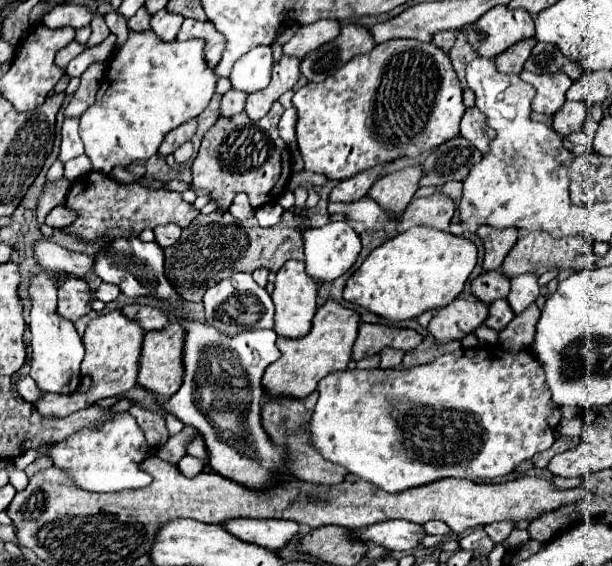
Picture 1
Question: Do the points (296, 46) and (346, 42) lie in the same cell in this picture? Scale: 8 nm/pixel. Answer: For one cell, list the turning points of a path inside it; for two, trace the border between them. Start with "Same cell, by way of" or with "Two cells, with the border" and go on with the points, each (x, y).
Two cells, with the border (301, 60), (305, 55), (310, 54), (311, 51), (336, 39), (341, 28)

